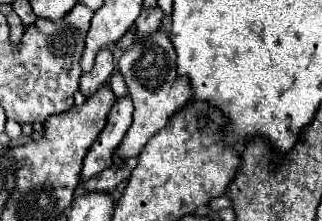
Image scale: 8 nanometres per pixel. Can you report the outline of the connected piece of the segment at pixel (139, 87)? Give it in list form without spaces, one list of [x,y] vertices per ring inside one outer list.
[[[156,31],[154,35],[150,35],[140,43],[134,43],[132,49],[122,55],[122,59],[118,61],[118,67],[128,85],[130,97],[134,101],[134,123],[124,135],[122,143],[118,145],[116,155],[120,159],[130,159],[130,157],[136,157],[146,145],[146,141],[152,135],[156,135],[162,127],[166,127],[170,117],[190,101],[192,89],[186,79],[178,77],[174,47],[168,35],[162,31]]]

